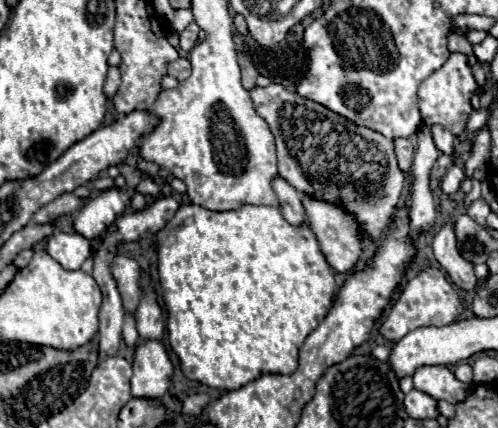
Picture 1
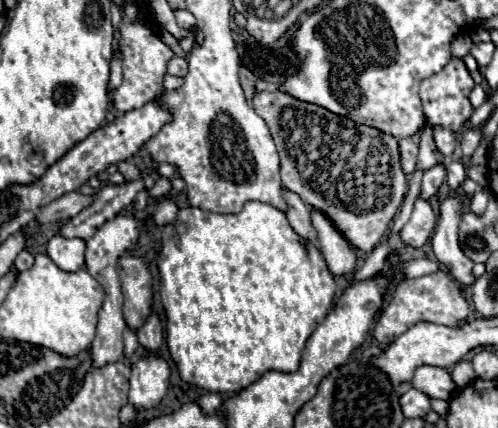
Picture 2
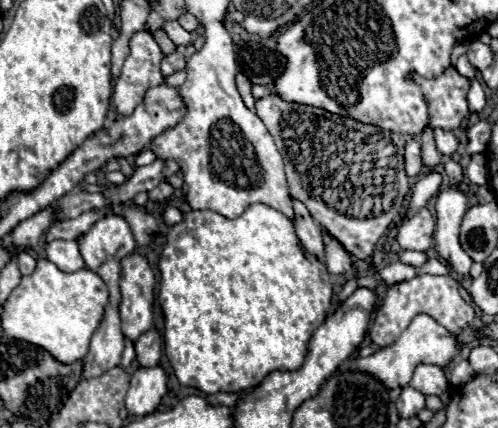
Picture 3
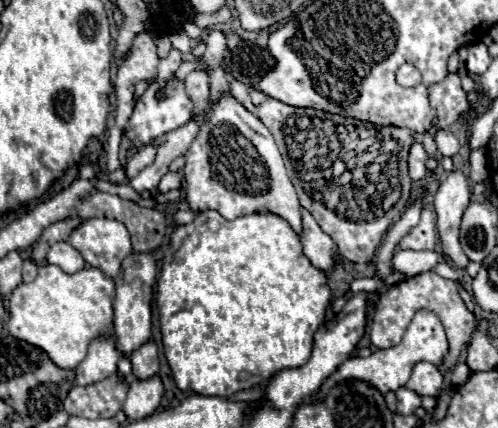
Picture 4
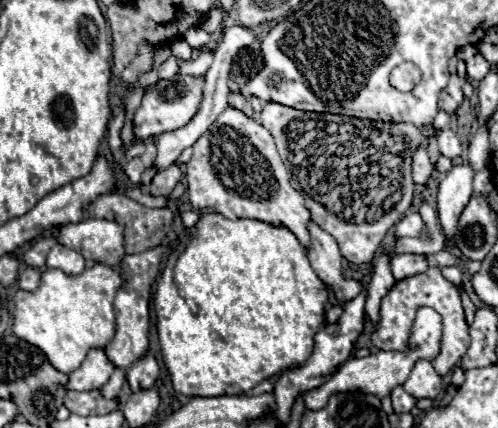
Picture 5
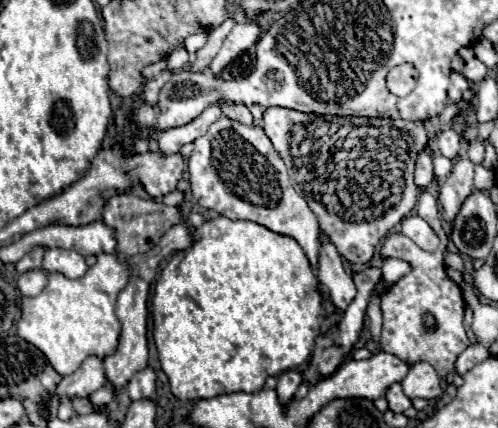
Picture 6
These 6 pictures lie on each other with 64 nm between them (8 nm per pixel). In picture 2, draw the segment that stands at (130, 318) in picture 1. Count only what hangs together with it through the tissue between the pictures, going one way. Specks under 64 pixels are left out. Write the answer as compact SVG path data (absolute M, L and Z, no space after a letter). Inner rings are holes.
M128 327L123 332L123 341L124 341L124 353L127 357L131 357L137 350L137 335L132 332Z

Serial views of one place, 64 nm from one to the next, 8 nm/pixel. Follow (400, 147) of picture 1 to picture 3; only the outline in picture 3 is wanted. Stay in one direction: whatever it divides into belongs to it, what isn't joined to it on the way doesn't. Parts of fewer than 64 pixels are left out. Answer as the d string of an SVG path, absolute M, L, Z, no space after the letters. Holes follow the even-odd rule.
M412 138L406 140L406 174L410 178L416 178L420 176L422 172L422 150L420 150L420 144Z

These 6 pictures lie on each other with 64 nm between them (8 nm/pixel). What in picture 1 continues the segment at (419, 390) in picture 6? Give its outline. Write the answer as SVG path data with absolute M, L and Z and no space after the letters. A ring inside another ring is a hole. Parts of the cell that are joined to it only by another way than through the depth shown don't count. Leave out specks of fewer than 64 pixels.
M422 366L414 372L414 388L430 394L436 400L456 404L468 396L474 384L462 384L446 366Z

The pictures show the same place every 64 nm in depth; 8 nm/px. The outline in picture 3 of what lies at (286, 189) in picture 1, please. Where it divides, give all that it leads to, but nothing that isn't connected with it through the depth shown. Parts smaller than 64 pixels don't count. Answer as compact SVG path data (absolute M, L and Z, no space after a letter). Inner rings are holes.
M294 200L294 212L296 212L294 228L296 228L296 234L298 234L304 250L308 254L316 256L320 262L324 262L324 258L326 258L324 230L320 228L320 224L316 224L316 220L312 220L308 208L304 208L304 204L300 204L298 200Z

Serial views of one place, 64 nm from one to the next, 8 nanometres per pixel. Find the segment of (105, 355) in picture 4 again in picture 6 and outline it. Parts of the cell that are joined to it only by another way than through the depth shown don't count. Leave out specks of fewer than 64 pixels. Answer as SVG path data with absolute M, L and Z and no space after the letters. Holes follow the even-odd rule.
M90 356L74 374L64 376L62 382L56 388L56 396L60 400L68 398L88 398L92 392L102 388L106 382L102 360L96 356Z

